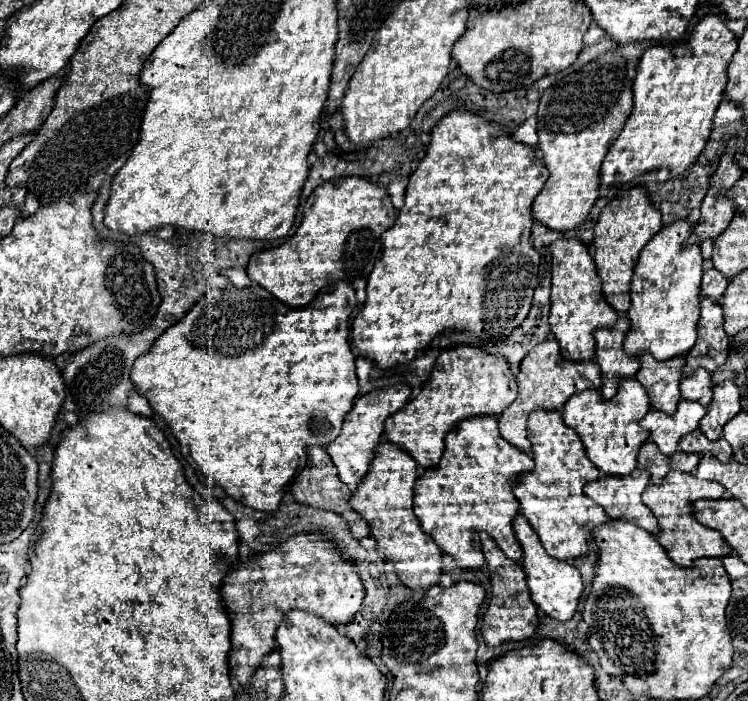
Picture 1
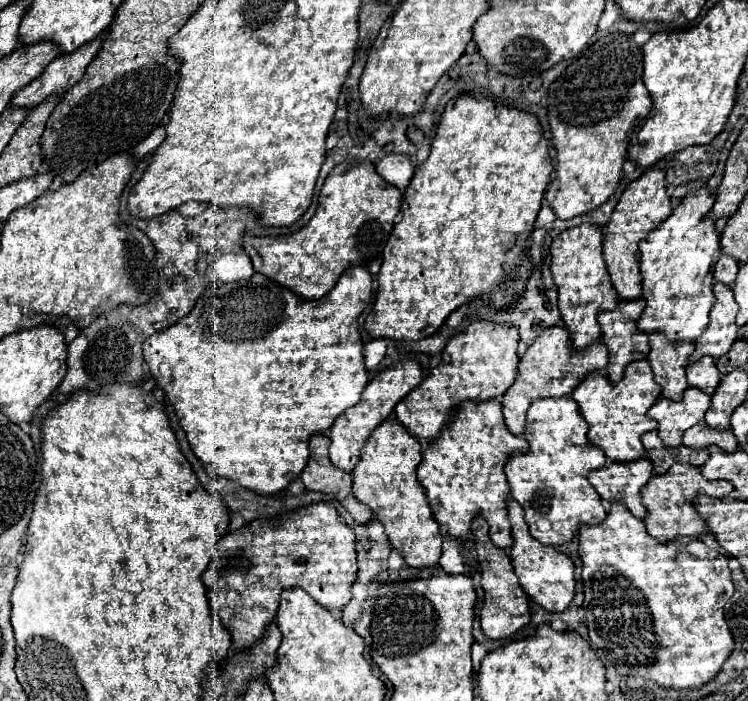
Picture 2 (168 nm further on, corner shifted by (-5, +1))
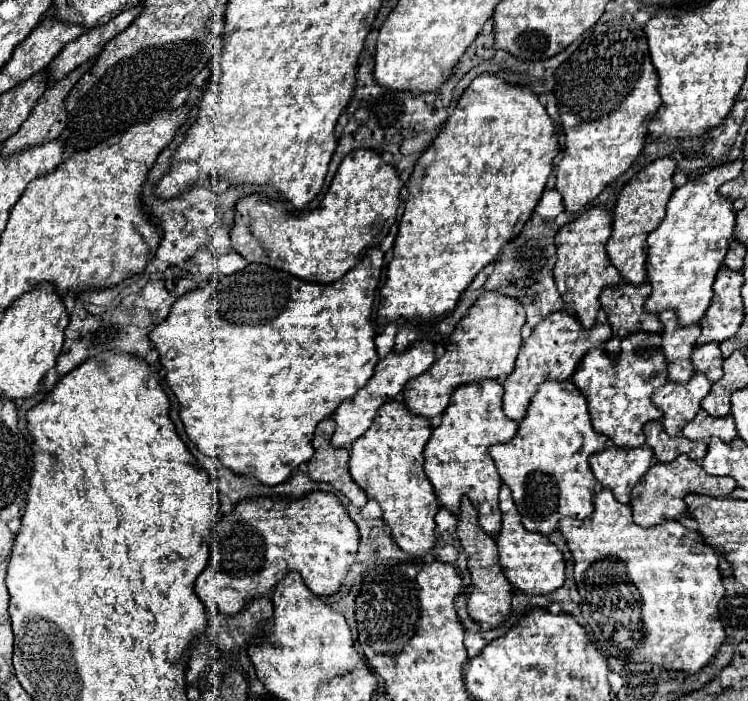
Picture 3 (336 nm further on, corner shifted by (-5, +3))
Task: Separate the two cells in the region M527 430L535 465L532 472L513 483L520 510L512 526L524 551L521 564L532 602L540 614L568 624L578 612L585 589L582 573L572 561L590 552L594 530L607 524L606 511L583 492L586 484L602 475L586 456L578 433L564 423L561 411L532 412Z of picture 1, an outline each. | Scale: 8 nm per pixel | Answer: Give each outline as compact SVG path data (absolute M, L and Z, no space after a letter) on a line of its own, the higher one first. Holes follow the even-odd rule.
M561 411L532 412L527 430L535 465L532 472L513 483L514 496L520 504L519 513L538 534L548 555L572 563L590 552L588 544L594 530L607 524L606 511L583 492L586 484L602 477L600 469L586 456L582 439L564 423Z
M521 513L516 516L512 526L515 536L522 546L522 551L524 551L521 564L523 572L526 572L532 602L537 606L540 614L548 615L548 617L554 618L560 623L570 623L572 617L578 612L580 597L582 597L582 592L585 589L582 573L573 563L557 560L548 555L546 549L542 547L538 534Z

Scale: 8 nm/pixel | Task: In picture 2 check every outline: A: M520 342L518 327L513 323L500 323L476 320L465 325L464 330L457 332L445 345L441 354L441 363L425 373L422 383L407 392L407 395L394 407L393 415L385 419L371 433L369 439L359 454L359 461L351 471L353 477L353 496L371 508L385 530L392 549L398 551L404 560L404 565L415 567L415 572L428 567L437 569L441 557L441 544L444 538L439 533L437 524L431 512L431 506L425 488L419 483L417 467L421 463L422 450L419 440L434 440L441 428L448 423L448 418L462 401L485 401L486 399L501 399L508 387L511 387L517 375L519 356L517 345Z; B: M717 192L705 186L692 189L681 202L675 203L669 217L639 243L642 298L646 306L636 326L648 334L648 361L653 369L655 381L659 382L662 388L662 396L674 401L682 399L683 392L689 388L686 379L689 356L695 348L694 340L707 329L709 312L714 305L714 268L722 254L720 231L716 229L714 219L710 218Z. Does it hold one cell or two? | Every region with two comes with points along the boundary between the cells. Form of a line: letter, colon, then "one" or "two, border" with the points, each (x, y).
A: two, border (393, 415), (406, 428), (419, 439)
B: two, border (648, 334), (657, 331), (671, 340), (683, 339), (693, 341)

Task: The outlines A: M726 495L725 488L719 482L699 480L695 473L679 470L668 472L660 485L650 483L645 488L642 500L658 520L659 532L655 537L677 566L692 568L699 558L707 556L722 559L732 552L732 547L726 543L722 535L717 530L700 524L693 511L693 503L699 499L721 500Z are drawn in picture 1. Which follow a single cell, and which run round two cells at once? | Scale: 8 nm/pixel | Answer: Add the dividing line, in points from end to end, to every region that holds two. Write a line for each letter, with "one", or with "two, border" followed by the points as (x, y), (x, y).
A: one

